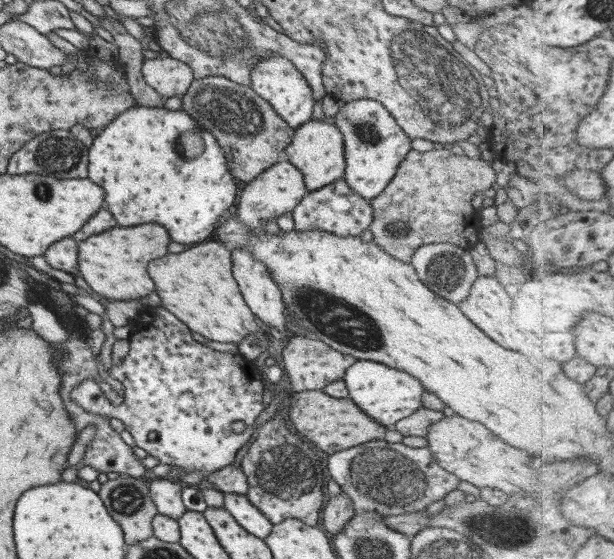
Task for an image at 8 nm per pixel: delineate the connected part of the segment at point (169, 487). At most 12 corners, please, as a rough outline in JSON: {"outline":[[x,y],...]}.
{"outline":[[160,478],[148,489],[158,514],[176,519],[186,511],[177,483]]}

